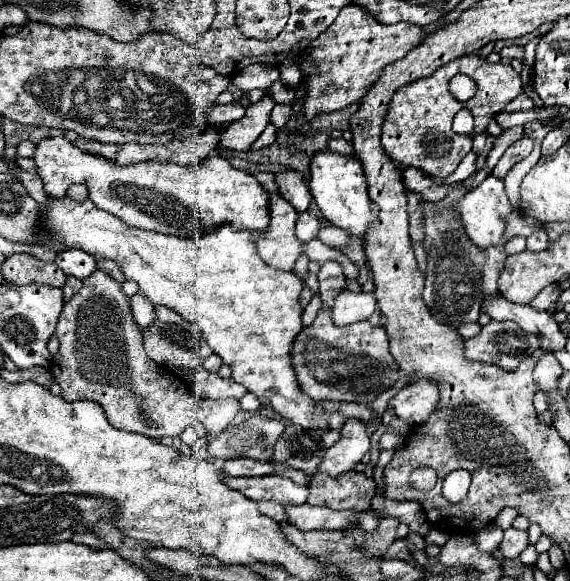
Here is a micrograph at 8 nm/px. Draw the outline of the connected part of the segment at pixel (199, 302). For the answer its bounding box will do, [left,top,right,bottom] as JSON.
[27,196,329,430]

